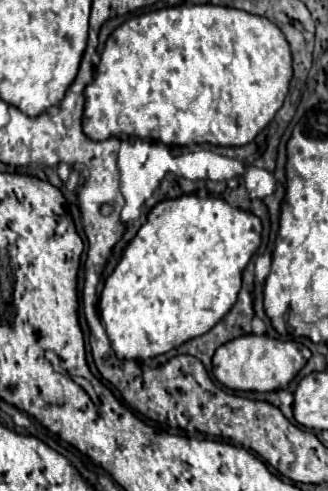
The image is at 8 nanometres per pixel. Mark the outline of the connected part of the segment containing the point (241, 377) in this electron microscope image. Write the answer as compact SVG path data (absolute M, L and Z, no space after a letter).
M244 334L226 344L222 344L214 358L214 376L218 382L232 390L254 390L254 392L274 392L284 390L292 382L292 378L302 370L308 362L310 350L294 340L276 340L268 336Z

